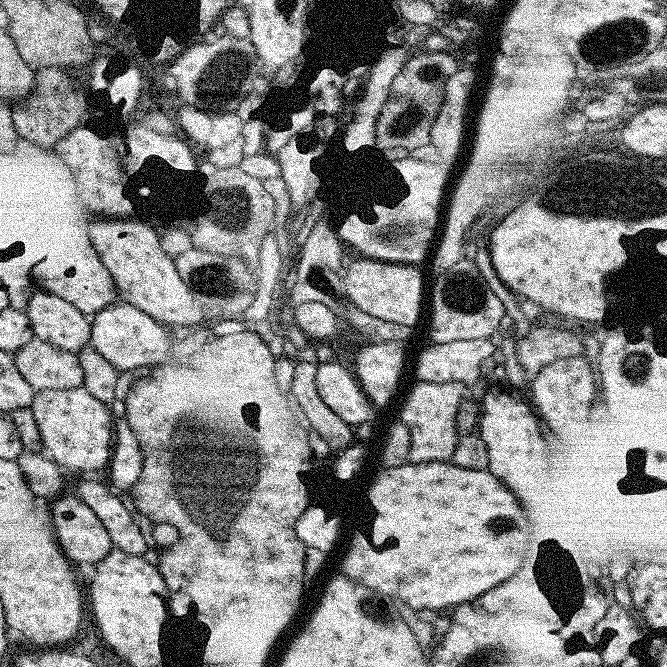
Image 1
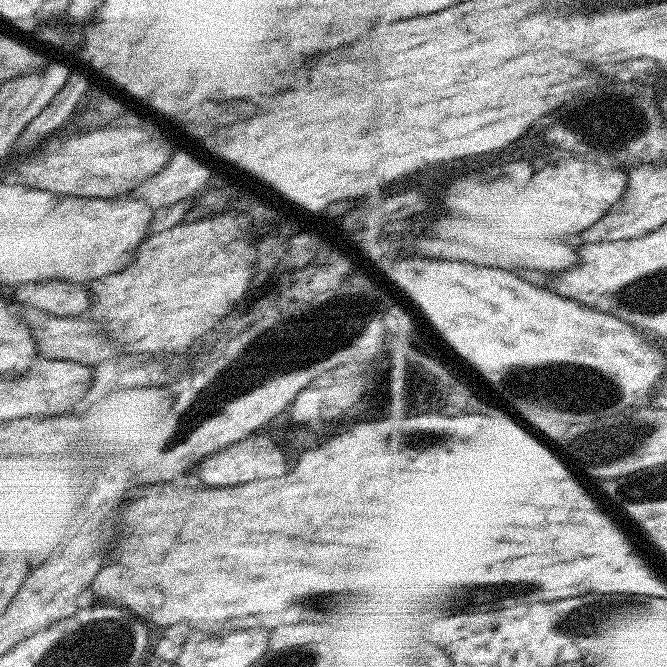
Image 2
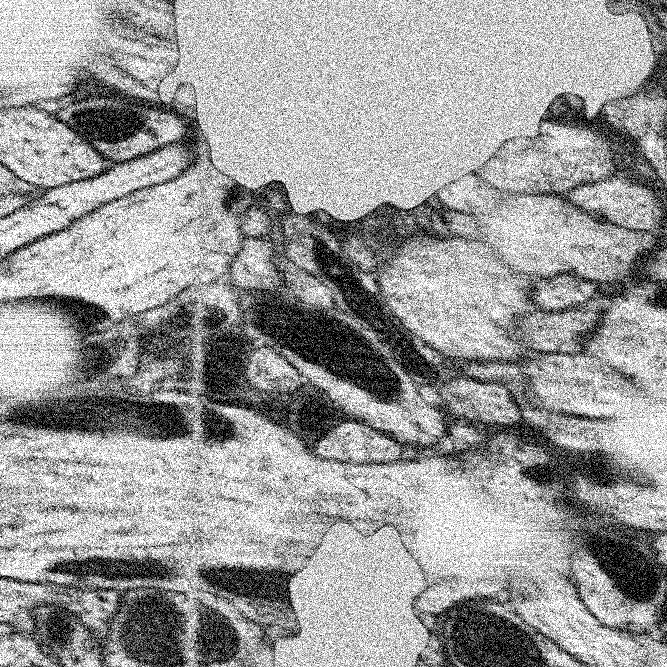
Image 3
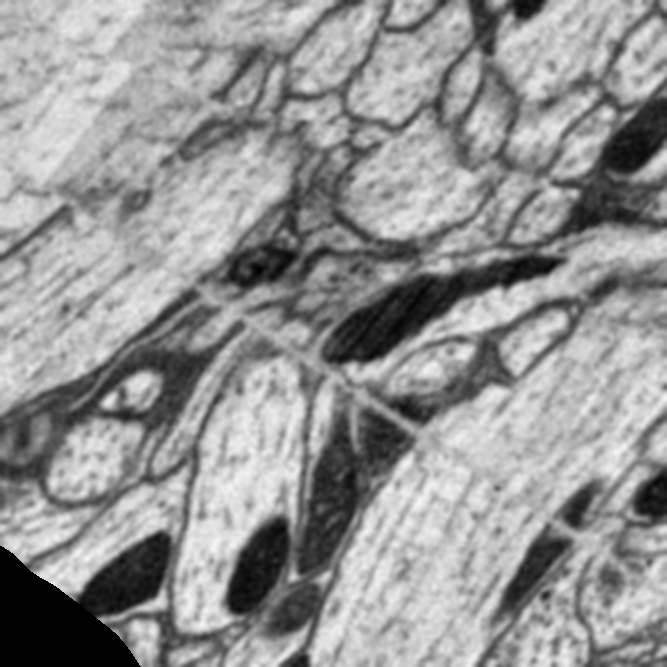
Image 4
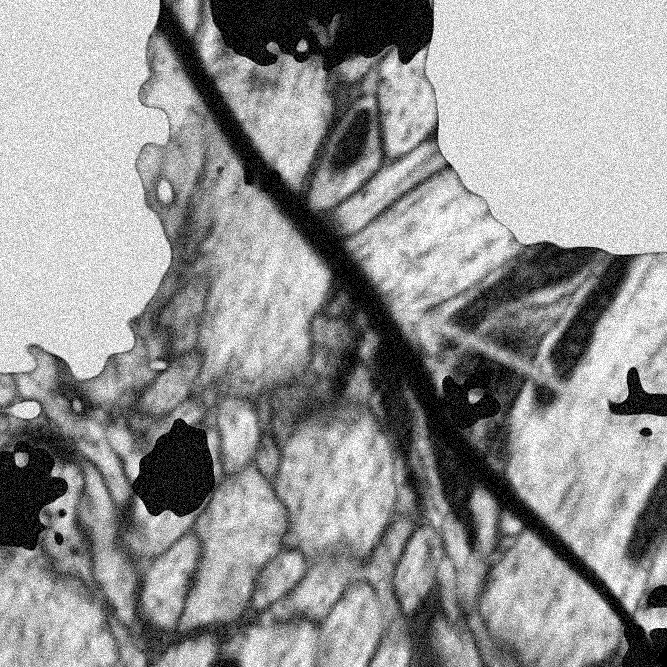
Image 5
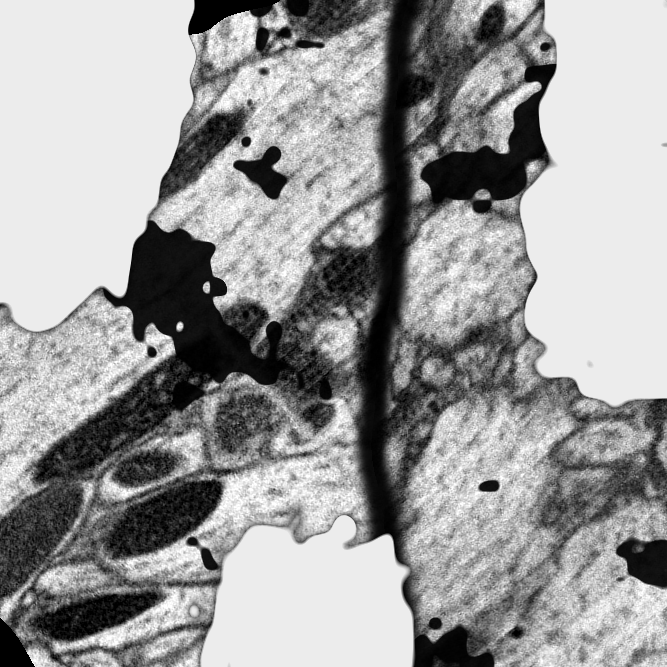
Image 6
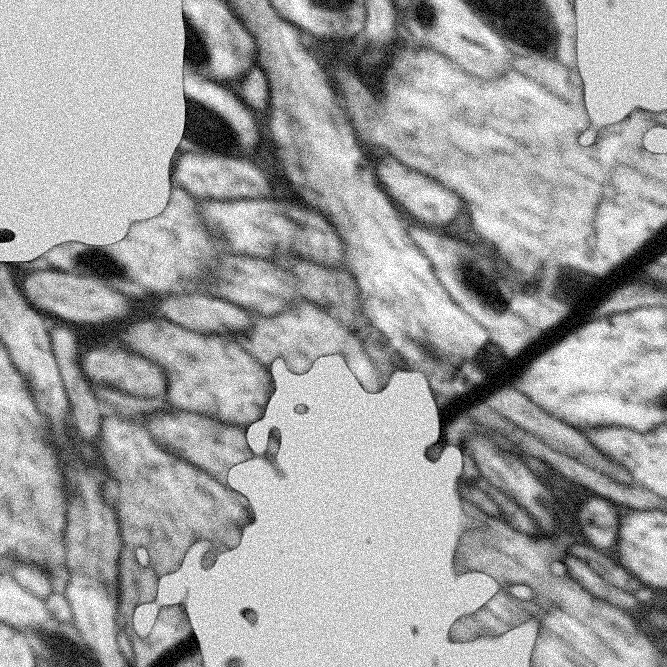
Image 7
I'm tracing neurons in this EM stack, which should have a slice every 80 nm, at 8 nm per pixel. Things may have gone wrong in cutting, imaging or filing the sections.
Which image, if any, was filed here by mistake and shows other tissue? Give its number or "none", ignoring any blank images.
1

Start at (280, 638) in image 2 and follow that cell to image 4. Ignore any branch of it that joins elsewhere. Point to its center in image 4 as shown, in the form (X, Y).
(638, 474)

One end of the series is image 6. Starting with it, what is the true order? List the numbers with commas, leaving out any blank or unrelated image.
6, 3, 5, 2, 4, 7

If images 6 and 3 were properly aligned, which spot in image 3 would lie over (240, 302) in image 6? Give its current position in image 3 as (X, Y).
(230, 448)

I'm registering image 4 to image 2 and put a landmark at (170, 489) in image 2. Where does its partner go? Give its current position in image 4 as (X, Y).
(594, 287)

